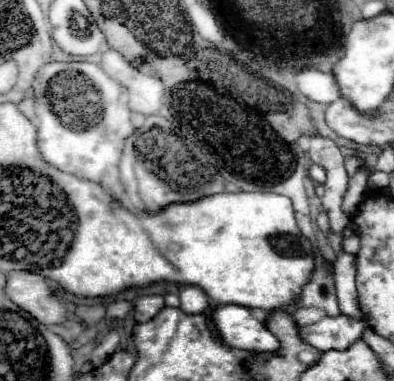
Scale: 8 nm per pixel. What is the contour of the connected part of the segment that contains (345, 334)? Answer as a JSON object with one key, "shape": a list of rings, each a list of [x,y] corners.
{"shape":[[[335,316],[335,318],[323,318],[315,324],[303,326],[301,334],[303,340],[315,346],[321,352],[327,350],[347,350],[353,342],[357,342],[367,328],[367,322],[353,320],[347,316]]]}

